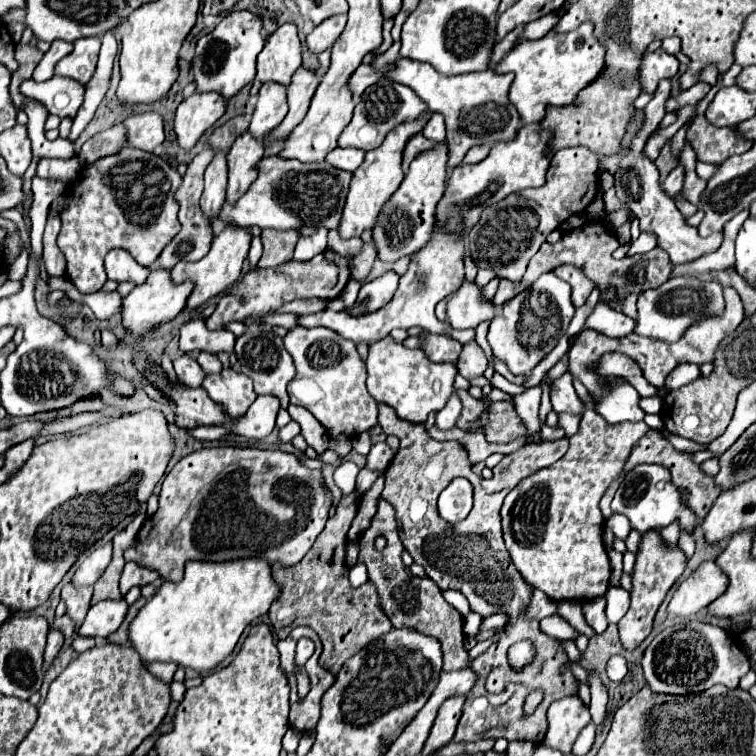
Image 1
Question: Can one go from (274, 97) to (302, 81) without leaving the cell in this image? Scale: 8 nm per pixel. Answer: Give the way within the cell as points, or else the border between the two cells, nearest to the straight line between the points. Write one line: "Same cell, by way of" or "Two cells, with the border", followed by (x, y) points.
Two cells, with the border (268, 137), (288, 114), (287, 86)

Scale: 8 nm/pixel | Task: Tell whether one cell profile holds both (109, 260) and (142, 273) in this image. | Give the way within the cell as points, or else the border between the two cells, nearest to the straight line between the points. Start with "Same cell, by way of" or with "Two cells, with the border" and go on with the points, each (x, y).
Same cell, by way of (126, 265)

